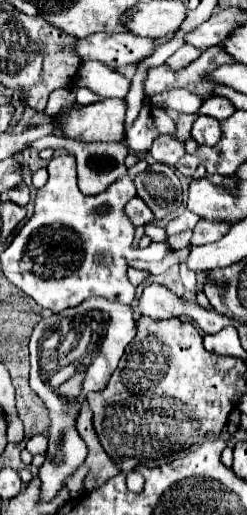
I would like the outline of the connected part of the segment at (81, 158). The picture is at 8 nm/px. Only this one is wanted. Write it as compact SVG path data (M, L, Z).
M48 135L48 137L42 137L30 145L30 149L34 149L34 151L42 151L48 147L66 149L68 153L72 153L76 157L76 161L78 161L78 187L86 195L102 193L120 175L128 175L128 167L124 165L124 157L126 157L124 143L82 143L82 141L74 141L74 139L66 139L66 137L58 137L58 135Z

